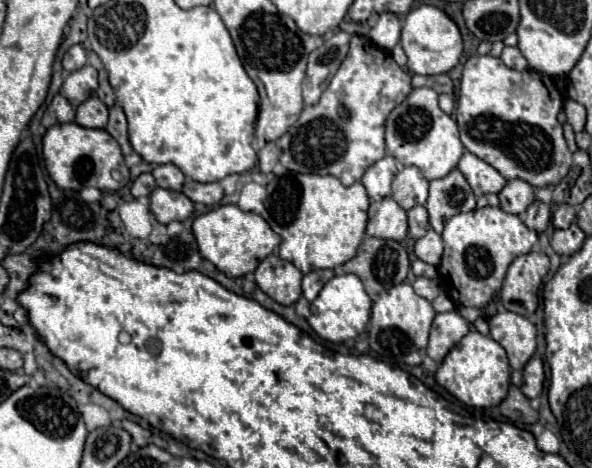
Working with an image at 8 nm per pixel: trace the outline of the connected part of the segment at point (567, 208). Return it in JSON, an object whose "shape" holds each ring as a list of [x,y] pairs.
{"shape":[[[562,204],[554,208],[552,224],[554,228],[568,228],[576,219],[576,211],[568,204]]]}

